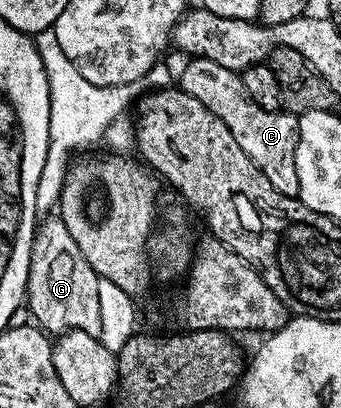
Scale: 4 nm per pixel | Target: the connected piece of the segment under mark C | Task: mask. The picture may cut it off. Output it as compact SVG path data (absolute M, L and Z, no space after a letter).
M191 58L183 68L183 77L177 80L178 87L193 94L197 102L209 106L225 126L237 138L237 146L249 154L249 158L262 170L265 178L273 182L273 186L281 194L298 197L297 166L295 165L295 151L299 141L299 116L286 110L270 112L261 110L245 94L242 75L233 70L225 70L225 66L217 66L217 62Z

